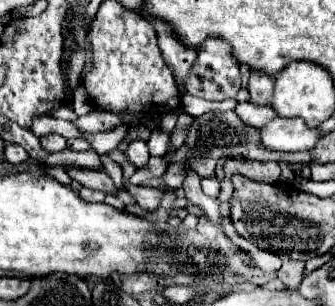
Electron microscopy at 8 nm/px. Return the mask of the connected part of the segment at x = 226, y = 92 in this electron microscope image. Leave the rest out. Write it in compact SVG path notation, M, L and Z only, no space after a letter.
M207 38L189 70L185 92L203 100L227 100L235 98L239 90L241 72L231 46L219 38Z

